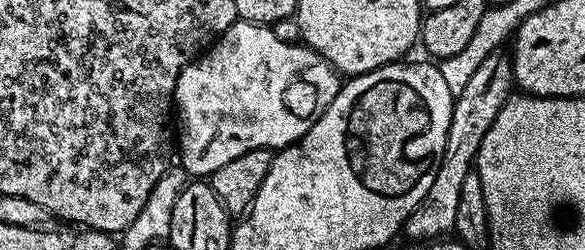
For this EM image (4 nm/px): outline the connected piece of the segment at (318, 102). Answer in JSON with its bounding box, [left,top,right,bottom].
[173,21,343,176]

